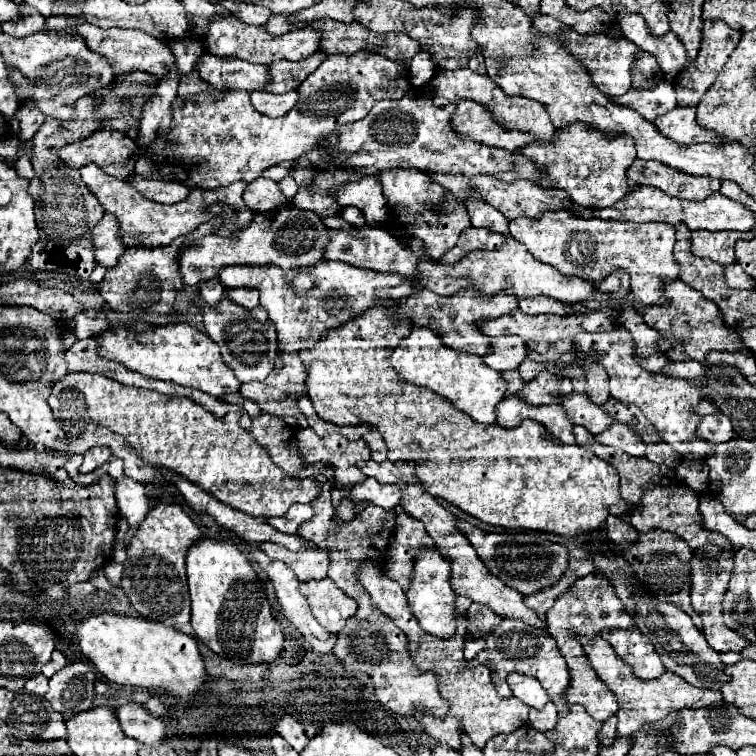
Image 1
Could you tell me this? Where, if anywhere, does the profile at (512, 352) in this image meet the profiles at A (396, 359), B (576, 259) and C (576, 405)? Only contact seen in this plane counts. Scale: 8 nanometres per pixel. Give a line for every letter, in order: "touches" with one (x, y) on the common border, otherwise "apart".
A: touches (488, 365)
B: apart
C: apart

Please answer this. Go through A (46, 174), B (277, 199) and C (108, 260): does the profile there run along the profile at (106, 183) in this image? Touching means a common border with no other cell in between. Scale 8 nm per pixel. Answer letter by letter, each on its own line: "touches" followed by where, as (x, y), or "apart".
A: touches (89, 192)
B: touches (245, 202)
C: touches (116, 228)

